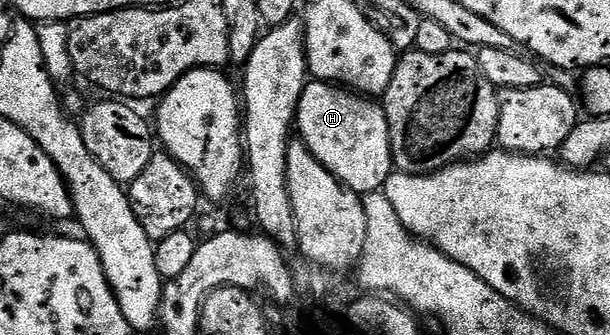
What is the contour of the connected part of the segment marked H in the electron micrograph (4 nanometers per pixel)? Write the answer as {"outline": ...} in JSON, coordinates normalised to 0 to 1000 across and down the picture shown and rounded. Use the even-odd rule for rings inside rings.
{"outline":[[[507,242],[485,328],[484,376],[513,469],[592,588],[625,567],[644,519],[636,364],[628,316],[608,293],[538,242]]]}

